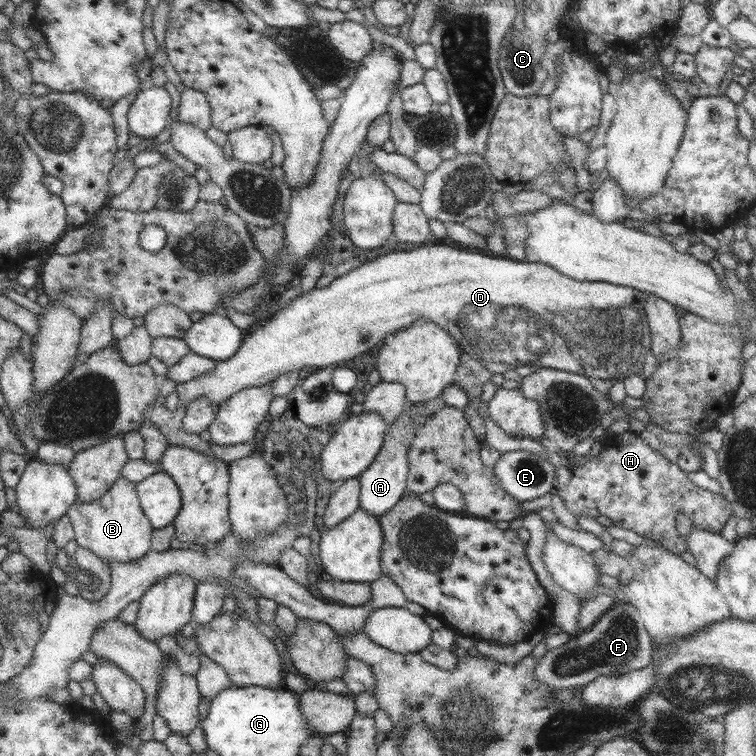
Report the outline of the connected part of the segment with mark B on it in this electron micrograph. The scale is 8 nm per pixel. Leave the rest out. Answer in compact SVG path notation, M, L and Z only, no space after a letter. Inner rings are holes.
M119 477L106 495L93 502L78 499L66 514L76 534L76 543L91 551L107 566L111 561L128 563L141 559L150 551L153 529L142 512L135 486L133 482L127 482L125 478Z

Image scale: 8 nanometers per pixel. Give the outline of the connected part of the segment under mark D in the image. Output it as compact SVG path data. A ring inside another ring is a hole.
M427 242L427 244L429 244L429 248L415 248L415 250L409 250L409 252L383 254L383 256L379 256L379 258L375 258L375 260L371 260L371 262L359 266L359 268L348 270L345 275L335 278L325 288L314 288L307 294L295 296L290 303L281 306L278 311L275 311L275 315L263 327L259 327L259 329L249 335L247 334L242 346L229 359L215 361L213 370L193 380L176 383L175 390L178 396L178 406L185 407L190 400L195 400L197 397L205 397L209 402L218 405L220 402L229 399L236 392L256 387L257 385L264 385L267 381L271 382L283 373L298 371L303 366L323 368L343 360L351 360L351 358L355 358L361 352L373 348L381 338L388 338L394 332L410 327L411 324L419 319L433 321L449 332L451 336L455 337L455 340L458 340L459 348L462 348L464 353L467 353L483 368L486 368L490 374L503 374L507 370L514 370L523 378L527 373L532 373L541 367L579 373L579 376L584 376L591 380L591 384L595 384L595 388L599 388L603 395L607 395L612 403L622 402L626 396L622 380L627 378L627 376L631 376L631 374L635 374L639 368L642 368L643 364L647 364L647 352L651 352L650 321L647 320L643 302L646 295L645 292L639 292L639 289L627 288L622 285L608 284L607 282L575 281L543 263L527 262L525 260L514 261L505 257L494 256L490 253L483 254L481 251L464 249L447 242L439 245L433 244L433 246L431 246L430 242Z

